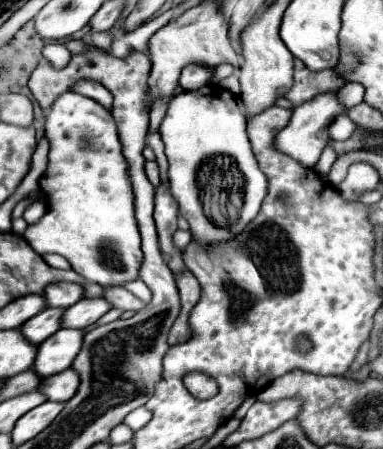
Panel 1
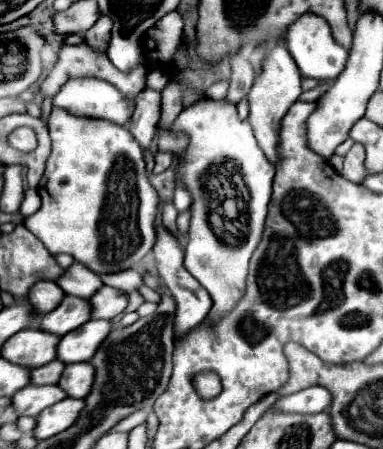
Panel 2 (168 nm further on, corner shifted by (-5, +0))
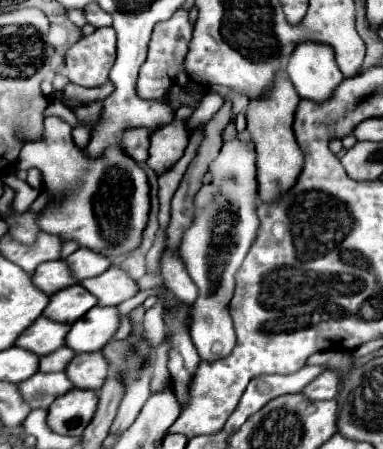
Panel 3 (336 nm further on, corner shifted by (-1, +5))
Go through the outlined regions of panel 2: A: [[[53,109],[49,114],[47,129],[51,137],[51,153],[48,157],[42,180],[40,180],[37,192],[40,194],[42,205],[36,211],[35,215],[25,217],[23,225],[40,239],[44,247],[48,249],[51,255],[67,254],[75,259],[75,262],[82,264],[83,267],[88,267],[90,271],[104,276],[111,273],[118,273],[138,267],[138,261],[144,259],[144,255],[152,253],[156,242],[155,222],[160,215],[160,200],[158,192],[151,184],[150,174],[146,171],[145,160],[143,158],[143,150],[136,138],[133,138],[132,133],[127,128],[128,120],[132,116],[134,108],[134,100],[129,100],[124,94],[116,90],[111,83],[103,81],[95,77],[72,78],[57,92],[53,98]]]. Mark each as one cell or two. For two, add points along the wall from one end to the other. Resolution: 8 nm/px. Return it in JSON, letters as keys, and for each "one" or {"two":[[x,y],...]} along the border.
{"A":{"two":[[54,106],[65,108],[73,114],[105,118],[117,124],[125,125]]}}

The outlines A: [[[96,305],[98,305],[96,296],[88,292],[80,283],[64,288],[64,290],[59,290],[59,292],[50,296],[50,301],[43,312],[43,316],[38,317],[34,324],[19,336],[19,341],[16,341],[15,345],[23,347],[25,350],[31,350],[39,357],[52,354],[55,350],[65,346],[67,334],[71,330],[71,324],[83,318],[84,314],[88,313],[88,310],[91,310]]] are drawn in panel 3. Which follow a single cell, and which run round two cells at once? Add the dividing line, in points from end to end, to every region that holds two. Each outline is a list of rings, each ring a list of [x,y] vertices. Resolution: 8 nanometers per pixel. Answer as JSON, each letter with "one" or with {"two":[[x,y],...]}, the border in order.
{"A":{"two":[[43,316],[57,320],[70,324]]}}

